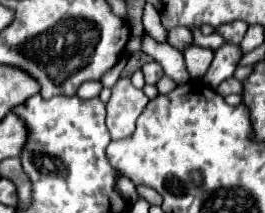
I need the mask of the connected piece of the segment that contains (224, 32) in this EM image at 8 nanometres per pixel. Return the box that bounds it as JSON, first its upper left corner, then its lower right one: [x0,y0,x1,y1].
[217,20,249,44]

